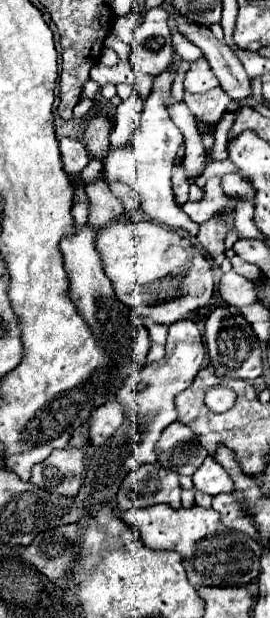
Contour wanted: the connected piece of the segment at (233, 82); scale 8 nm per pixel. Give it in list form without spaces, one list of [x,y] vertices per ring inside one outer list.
[[[176,17],[176,23],[180,27],[180,33],[190,39],[194,45],[198,45],[208,59],[214,75],[220,81],[220,87],[232,101],[244,101],[252,95],[250,77],[246,75],[242,63],[234,55],[234,51],[218,41],[210,29],[196,29],[194,25],[188,25],[184,17]]]

